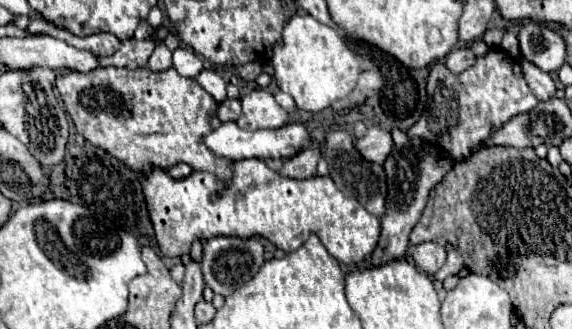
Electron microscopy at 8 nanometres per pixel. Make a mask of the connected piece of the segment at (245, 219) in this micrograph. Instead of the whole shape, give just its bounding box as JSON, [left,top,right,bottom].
[143,160,381,266]

